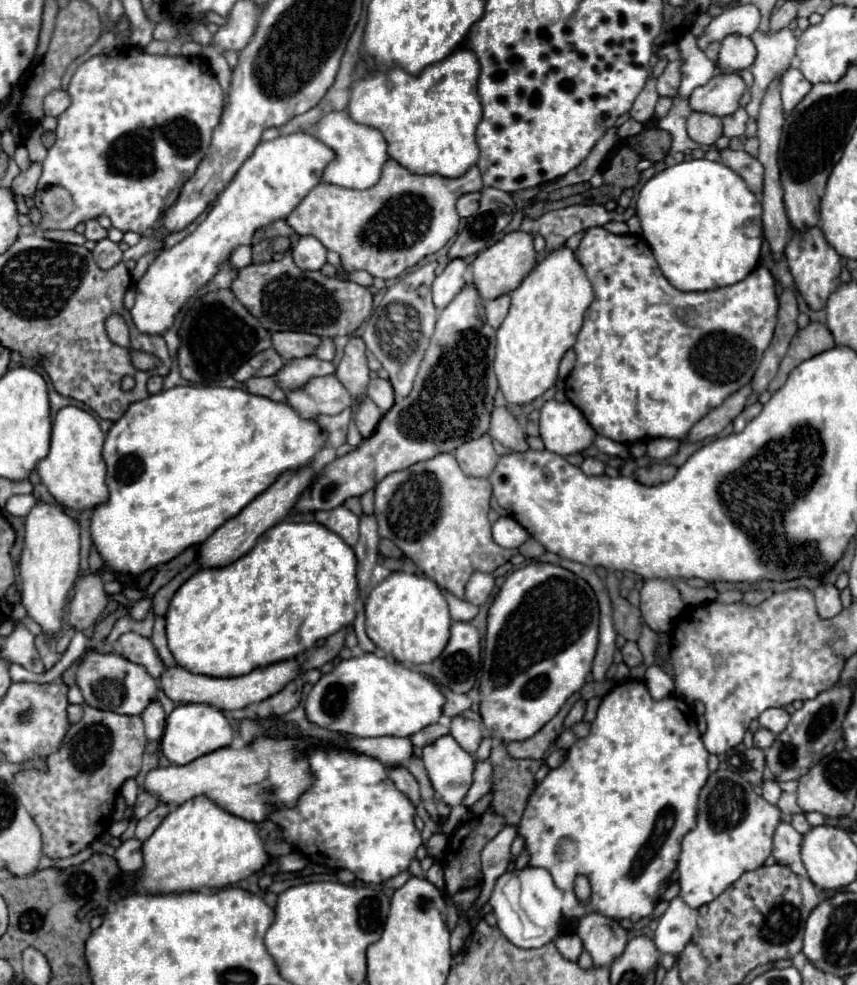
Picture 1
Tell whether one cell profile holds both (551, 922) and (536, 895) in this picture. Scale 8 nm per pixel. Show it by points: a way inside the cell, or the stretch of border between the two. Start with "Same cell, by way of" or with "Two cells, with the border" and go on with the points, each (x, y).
Same cell, by way of (551, 905)

